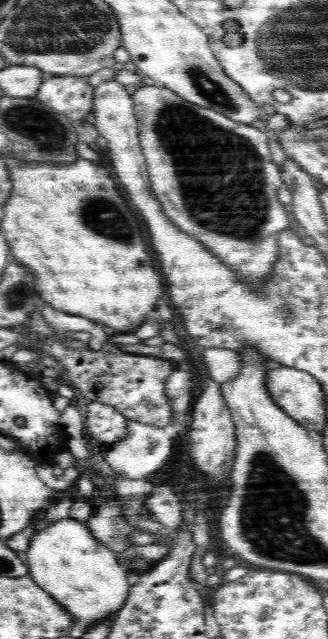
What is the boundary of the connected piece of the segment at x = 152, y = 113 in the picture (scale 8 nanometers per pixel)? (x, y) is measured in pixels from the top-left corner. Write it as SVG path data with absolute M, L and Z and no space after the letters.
M142 84L131 95L134 102L137 128L137 139L140 144L141 153L145 159L145 169L147 171L147 181L149 182L149 191L153 197L156 197L157 203L161 207L161 213L166 213L164 217L176 226L185 235L192 235L190 238L198 240L202 245L206 245L214 255L220 255L221 261L232 270L236 270L242 280L252 288L257 290L263 286L267 275L272 270L272 265L278 262L279 259L279 243L277 242L280 231L290 229L290 217L286 212L285 205L277 198L277 191L283 187L281 182L281 169L276 166L270 154L268 146L268 133L262 130L257 130L254 127L245 126L242 123L228 119L216 111L210 111L205 107L200 107L189 101L184 101L175 91L155 84L154 86L145 86Z

